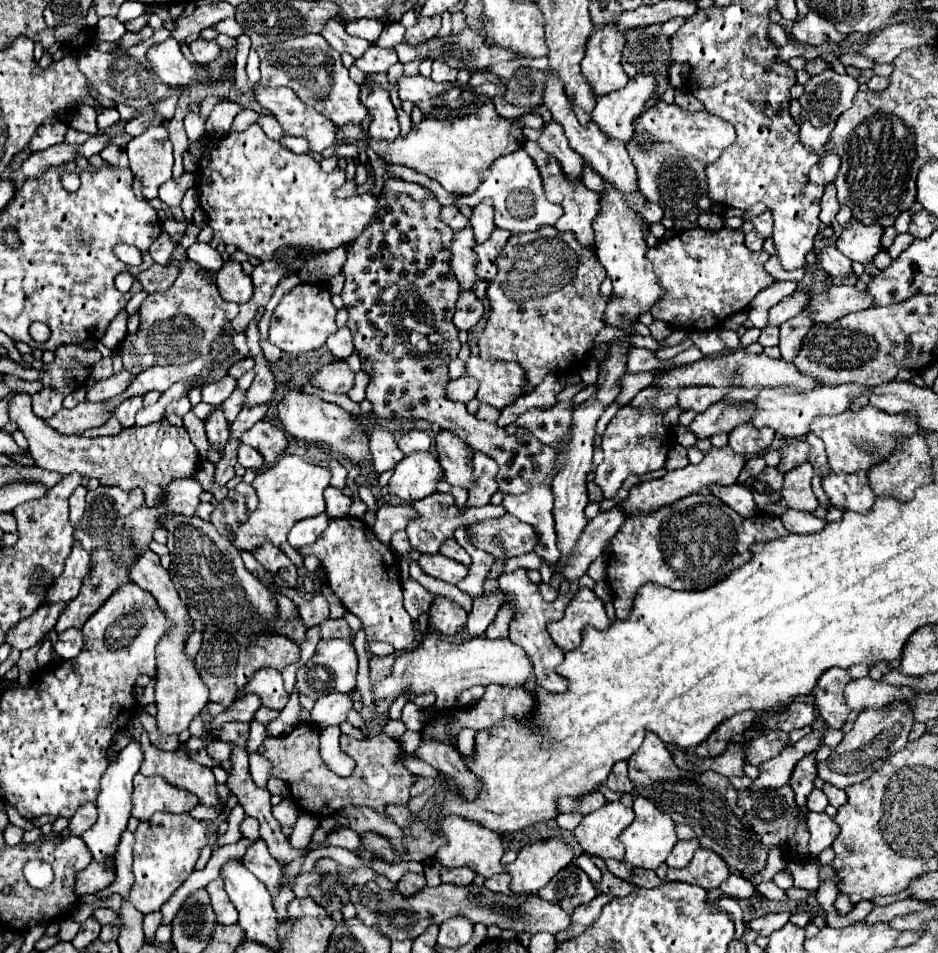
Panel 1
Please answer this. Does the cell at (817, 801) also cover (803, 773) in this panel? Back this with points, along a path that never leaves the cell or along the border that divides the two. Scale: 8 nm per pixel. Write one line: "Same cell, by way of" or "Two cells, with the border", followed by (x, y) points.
Two cells, with the border (809, 811), (809, 809), (806, 807), (806, 801), (807, 798), (810, 796), (810, 793), (815, 788)

